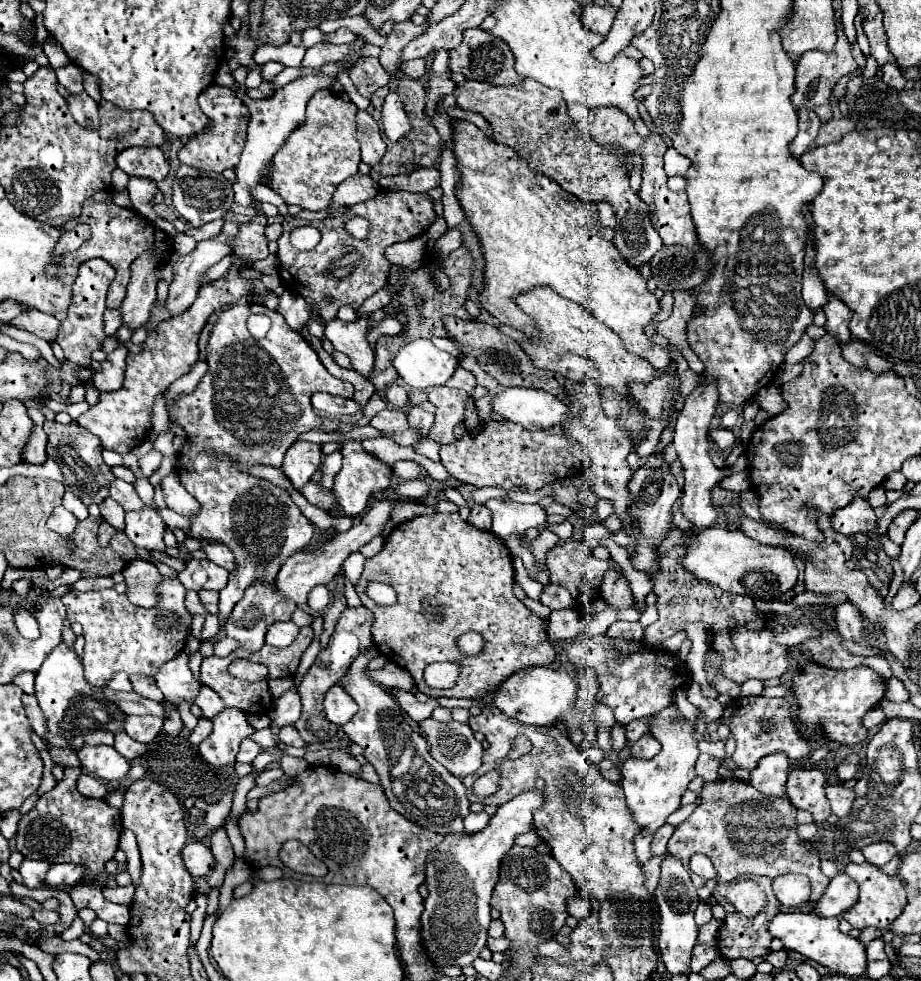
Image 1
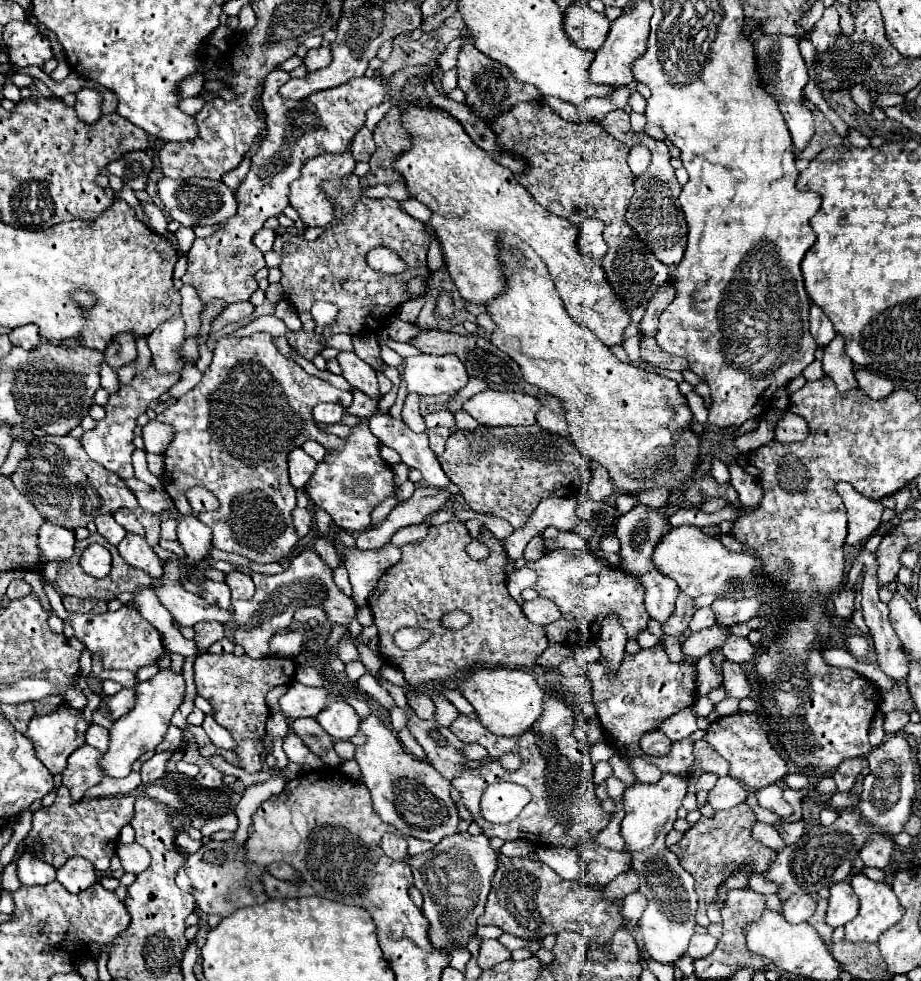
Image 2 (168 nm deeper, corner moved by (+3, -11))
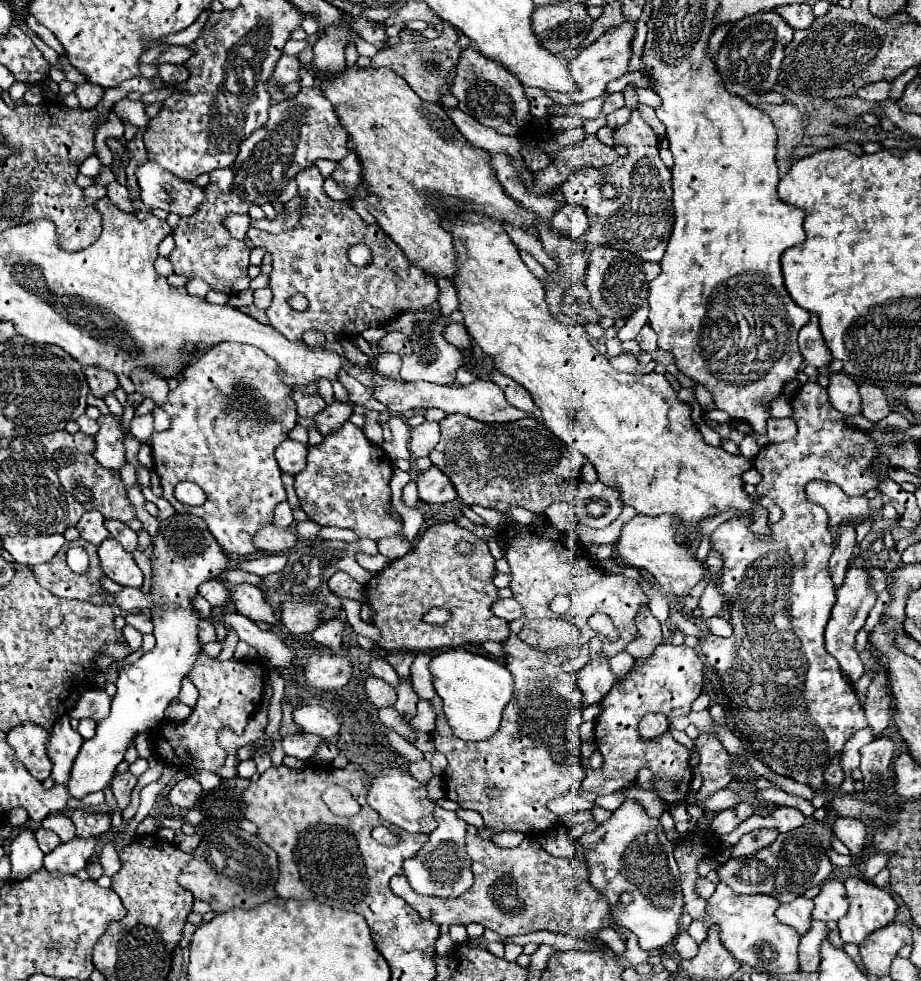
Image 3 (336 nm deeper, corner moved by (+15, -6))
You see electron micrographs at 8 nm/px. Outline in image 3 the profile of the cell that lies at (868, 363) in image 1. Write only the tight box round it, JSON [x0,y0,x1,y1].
[859,383,891,423]

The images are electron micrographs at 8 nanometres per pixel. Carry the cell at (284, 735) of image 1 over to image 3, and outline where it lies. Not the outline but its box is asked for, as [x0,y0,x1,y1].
[281,733,323,761]

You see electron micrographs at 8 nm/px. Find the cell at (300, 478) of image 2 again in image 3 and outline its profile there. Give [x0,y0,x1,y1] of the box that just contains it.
[275,439,307,475]

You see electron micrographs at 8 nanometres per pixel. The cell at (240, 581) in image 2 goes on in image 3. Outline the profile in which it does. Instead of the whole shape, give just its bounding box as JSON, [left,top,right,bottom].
[231,585,277,625]

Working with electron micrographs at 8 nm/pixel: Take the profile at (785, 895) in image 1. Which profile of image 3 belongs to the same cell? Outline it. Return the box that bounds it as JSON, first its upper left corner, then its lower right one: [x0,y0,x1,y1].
[775,897,813,935]

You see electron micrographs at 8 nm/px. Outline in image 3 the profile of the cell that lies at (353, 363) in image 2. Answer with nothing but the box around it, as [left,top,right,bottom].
[339,371,387,413]

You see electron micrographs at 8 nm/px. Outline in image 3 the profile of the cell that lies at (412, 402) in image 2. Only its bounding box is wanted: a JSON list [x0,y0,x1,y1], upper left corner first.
[377,353,401,375]

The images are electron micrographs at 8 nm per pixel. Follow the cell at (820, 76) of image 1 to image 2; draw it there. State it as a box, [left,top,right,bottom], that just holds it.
[811,6,839,52]

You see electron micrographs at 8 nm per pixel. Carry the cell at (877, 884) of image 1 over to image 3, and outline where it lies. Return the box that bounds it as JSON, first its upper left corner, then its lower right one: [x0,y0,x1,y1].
[837,877,897,943]

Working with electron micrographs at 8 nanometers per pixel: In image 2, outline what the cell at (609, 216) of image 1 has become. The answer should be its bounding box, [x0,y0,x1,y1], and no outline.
[578,218,607,258]

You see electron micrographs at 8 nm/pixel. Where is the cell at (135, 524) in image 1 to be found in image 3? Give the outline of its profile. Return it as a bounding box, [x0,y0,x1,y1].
[99,539,143,587]

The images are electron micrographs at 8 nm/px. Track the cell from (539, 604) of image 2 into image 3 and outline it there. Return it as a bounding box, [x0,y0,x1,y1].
[491,599,521,623]

